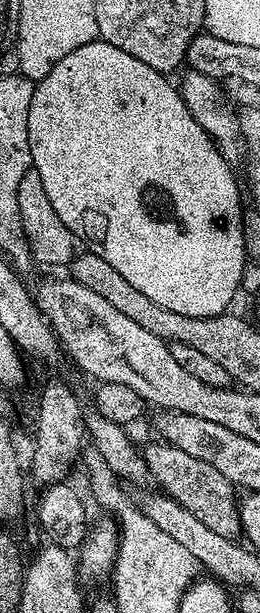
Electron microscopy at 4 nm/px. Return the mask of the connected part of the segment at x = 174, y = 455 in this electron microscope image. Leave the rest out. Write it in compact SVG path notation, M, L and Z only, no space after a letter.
M155 439L152 445L142 446L141 452L147 464L148 474L159 483L158 488L177 503L181 503L181 507L185 507L185 511L191 512L199 522L205 523L205 527L211 528L217 535L235 539L242 534L242 521L239 518L240 498L235 497L236 486L232 485L229 479L225 479L225 475L221 475L221 471L216 471L210 463L204 463L202 459L188 455L187 452L181 451L181 447L173 447L162 439Z

